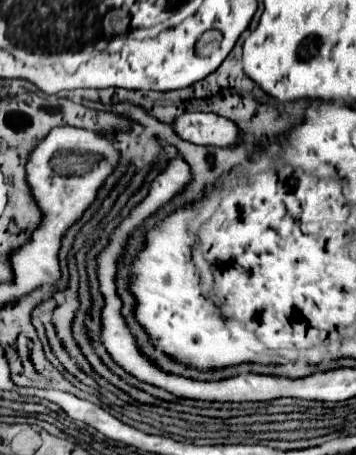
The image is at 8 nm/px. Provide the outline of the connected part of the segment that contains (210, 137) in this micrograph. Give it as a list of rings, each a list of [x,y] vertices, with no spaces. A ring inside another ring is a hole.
[[[182,113],[172,121],[174,133],[194,145],[226,147],[236,143],[238,127],[214,113]]]

